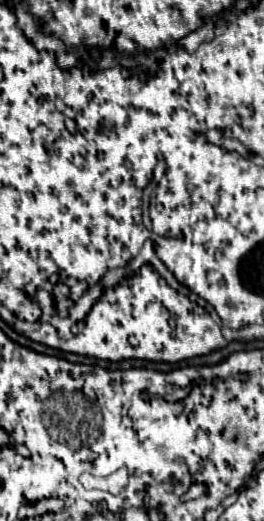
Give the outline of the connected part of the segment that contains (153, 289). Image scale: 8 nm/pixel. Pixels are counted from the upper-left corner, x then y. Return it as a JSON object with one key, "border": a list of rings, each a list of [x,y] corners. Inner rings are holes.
{"border":[[[146,263],[136,275],[126,275],[114,287],[104,289],[106,299],[98,299],[88,311],[88,325],[84,331],[74,333],[72,339],[62,339],[52,325],[42,323],[38,331],[30,333],[36,341],[50,345],[54,349],[98,357],[108,361],[122,359],[150,359],[176,363],[182,359],[192,359],[196,355],[206,355],[214,351],[214,319],[210,313],[174,291],[159,277],[153,267]],[[196,335],[196,337],[194,337]]]}

